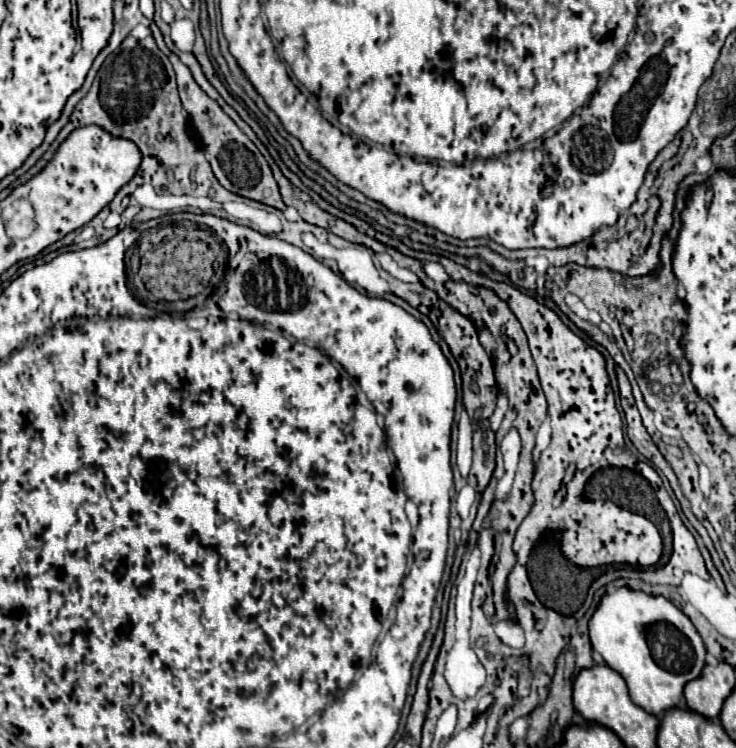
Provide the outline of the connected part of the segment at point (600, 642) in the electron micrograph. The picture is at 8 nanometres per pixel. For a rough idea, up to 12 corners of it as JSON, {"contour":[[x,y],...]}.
{"contour":[[627,585],[591,645],[651,715],[683,705],[705,645],[681,609]]}

